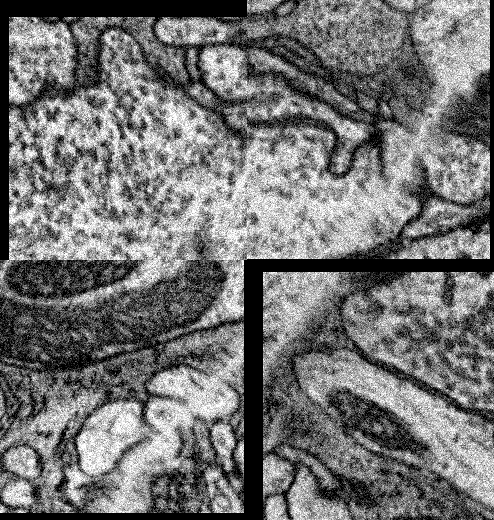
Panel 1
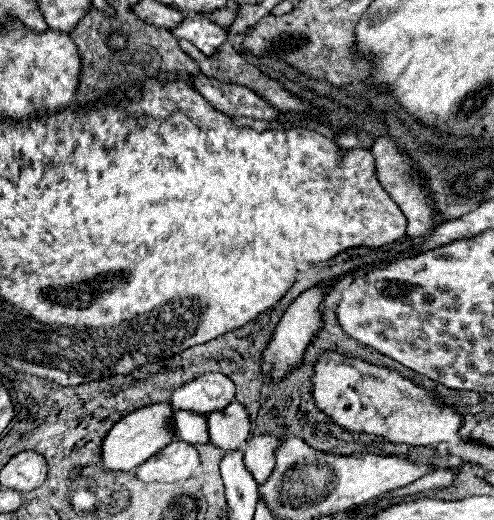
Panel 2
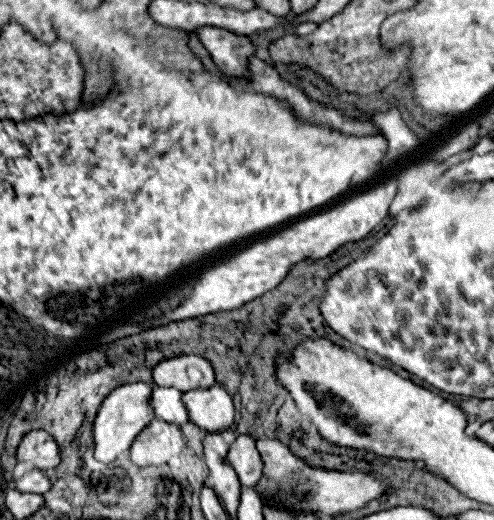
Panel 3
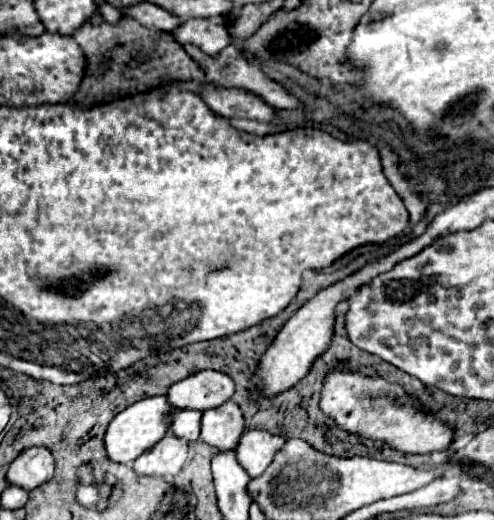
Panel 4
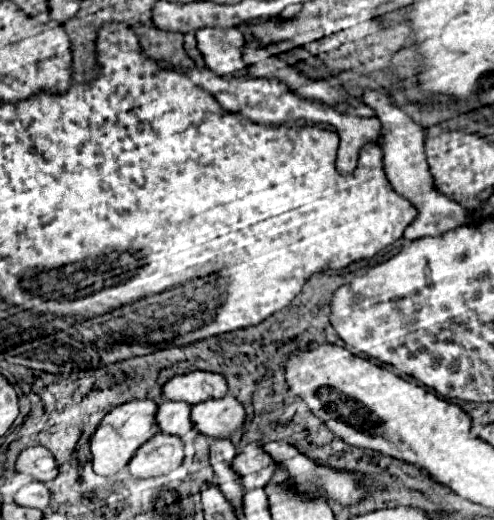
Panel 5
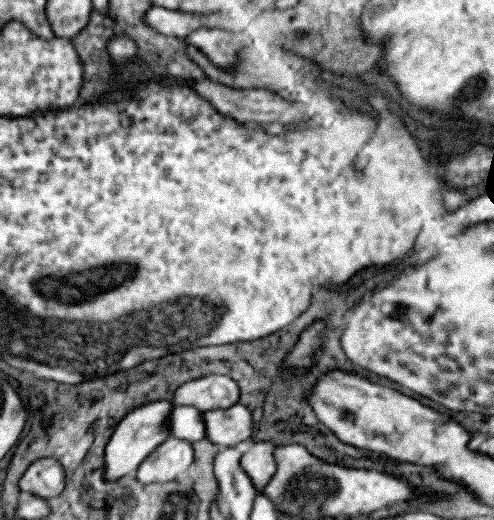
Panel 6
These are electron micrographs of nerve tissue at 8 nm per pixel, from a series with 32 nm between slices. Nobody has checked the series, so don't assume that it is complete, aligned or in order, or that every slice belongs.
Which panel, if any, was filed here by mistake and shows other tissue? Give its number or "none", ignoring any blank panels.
none

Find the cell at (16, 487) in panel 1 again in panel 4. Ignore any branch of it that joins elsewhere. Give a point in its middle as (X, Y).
(14, 498)

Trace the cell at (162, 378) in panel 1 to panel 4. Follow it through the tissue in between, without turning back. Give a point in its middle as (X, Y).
(208, 389)

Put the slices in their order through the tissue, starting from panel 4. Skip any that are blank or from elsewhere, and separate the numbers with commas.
4, 2, 6, 3, 5, 1

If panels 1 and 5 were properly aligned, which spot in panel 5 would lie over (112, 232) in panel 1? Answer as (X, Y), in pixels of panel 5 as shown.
(109, 209)

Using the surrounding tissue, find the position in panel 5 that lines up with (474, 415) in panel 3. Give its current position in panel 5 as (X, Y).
(476, 419)

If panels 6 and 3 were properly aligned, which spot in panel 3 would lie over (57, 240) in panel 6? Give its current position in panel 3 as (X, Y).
(65, 251)

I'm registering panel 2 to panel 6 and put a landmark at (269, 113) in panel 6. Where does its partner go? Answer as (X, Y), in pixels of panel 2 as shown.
(256, 108)

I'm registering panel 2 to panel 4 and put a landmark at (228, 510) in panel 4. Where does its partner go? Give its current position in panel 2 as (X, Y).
(237, 514)

